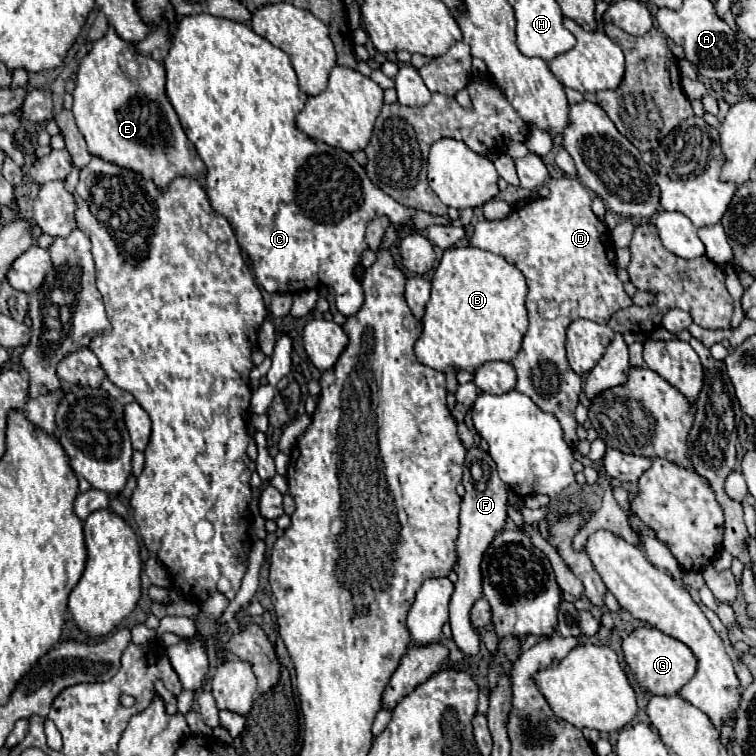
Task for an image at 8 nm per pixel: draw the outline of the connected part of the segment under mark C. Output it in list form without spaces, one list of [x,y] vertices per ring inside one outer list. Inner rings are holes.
[[[210,13],[182,17],[182,21],[178,23],[178,29],[174,33],[170,53],[164,59],[164,67],[166,67],[166,93],[168,93],[168,99],[172,101],[188,139],[194,143],[200,159],[206,165],[204,189],[206,189],[206,195],[210,199],[210,205],[214,207],[216,213],[224,215],[228,219],[228,223],[232,225],[232,229],[236,233],[236,239],[238,239],[238,245],[246,251],[246,255],[250,259],[256,283],[262,289],[266,289],[268,293],[290,293],[292,295],[292,293],[298,293],[298,291],[304,291],[304,289],[316,289],[318,285],[324,285],[324,287],[334,291],[336,309],[344,317],[356,315],[360,311],[362,303],[364,303],[364,293],[362,293],[360,283],[354,277],[354,267],[360,263],[362,251],[368,249],[368,245],[364,241],[364,231],[366,231],[368,221],[372,221],[374,217],[380,217],[380,215],[388,215],[394,225],[402,225],[408,219],[412,219],[416,231],[422,231],[422,229],[426,229],[426,227],[430,227],[434,223],[436,225],[446,225],[450,221],[448,217],[436,217],[436,215],[426,213],[426,211],[414,211],[414,209],[402,207],[398,201],[394,201],[390,195],[386,195],[382,189],[378,189],[378,187],[374,187],[370,183],[364,167],[360,167],[350,153],[346,153],[342,149],[336,149],[336,147],[330,147],[330,145],[326,145],[322,141],[314,141],[306,133],[298,131],[296,125],[294,125],[294,119],[302,111],[308,96],[299,89],[298,79],[296,79],[294,67],[290,63],[290,57],[280,47],[274,47],[264,37],[256,35],[250,25],[236,23],[236,21],[230,21],[230,19],[222,19],[222,17],[214,17]]]

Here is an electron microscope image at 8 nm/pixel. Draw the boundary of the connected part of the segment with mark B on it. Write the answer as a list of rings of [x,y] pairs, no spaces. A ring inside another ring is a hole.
[[[452,247],[442,255],[440,265],[434,271],[432,279],[432,295],[426,305],[426,313],[422,319],[422,335],[414,343],[414,355],[422,365],[428,365],[436,371],[470,371],[474,373],[486,361],[506,361],[510,363],[522,345],[522,337],[528,329],[526,317],[526,299],[528,287],[522,271],[510,265],[500,255],[494,255],[476,247]]]

